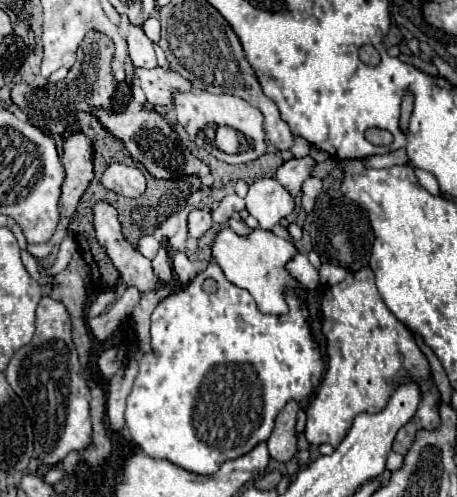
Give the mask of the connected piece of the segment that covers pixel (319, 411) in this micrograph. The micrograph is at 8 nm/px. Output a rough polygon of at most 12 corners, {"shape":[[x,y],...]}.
{"shape":[[369,267],[323,293],[329,369],[309,443],[337,447],[383,411],[387,381],[429,381]]}

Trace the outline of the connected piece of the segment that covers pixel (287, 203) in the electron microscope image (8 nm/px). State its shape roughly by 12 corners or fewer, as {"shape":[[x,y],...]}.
{"shape":[[277,179],[249,187],[245,209],[271,229],[295,207]]}

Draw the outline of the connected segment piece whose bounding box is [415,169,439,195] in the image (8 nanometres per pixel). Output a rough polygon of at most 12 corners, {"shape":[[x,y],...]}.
{"shape":[[415,169],[419,183],[431,193],[439,195],[437,179],[423,169]]}

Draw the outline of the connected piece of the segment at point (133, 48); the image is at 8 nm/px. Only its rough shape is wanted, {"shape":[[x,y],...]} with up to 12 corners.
{"shape":[[129,25],[127,45],[135,67],[157,67],[153,43]]}

